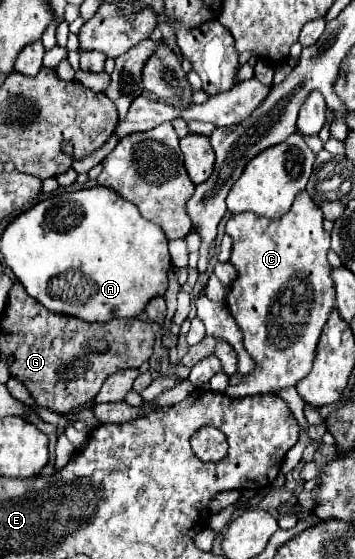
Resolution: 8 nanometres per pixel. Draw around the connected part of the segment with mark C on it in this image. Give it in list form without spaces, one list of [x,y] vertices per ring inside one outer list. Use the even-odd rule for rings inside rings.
[[[303,191],[295,199],[291,211],[281,219],[267,218],[266,221],[266,218],[251,212],[237,213],[227,221],[225,231],[233,237],[231,263],[239,271],[237,281],[231,285],[227,307],[243,331],[247,353],[255,361],[255,369],[245,375],[239,384],[229,385],[225,394],[229,397],[245,397],[277,393],[279,389],[295,387],[303,377],[307,377],[307,373],[311,373],[321,329],[327,323],[331,309],[335,309],[335,287],[331,281],[331,265],[327,261],[329,233],[323,229],[323,211]]]

